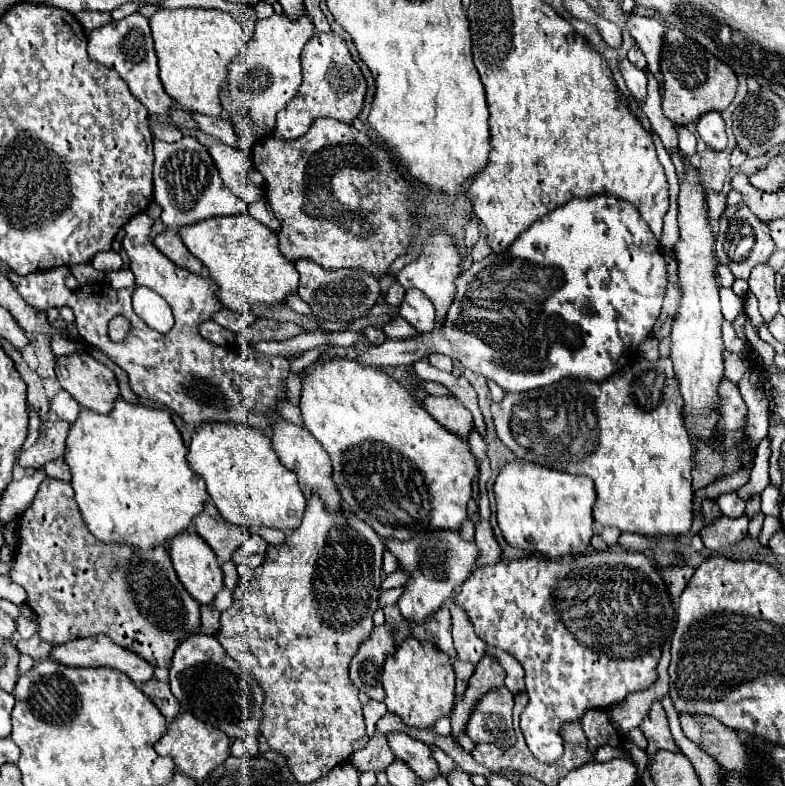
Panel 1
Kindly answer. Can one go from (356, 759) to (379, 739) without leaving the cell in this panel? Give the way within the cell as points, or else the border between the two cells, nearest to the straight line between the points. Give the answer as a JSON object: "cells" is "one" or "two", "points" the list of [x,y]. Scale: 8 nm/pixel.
{"cells":"one","points":[[358,759]]}

